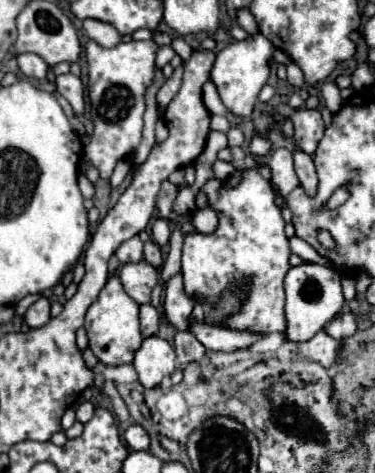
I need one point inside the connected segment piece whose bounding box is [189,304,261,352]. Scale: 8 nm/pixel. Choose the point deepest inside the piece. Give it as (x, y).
(213, 337)

